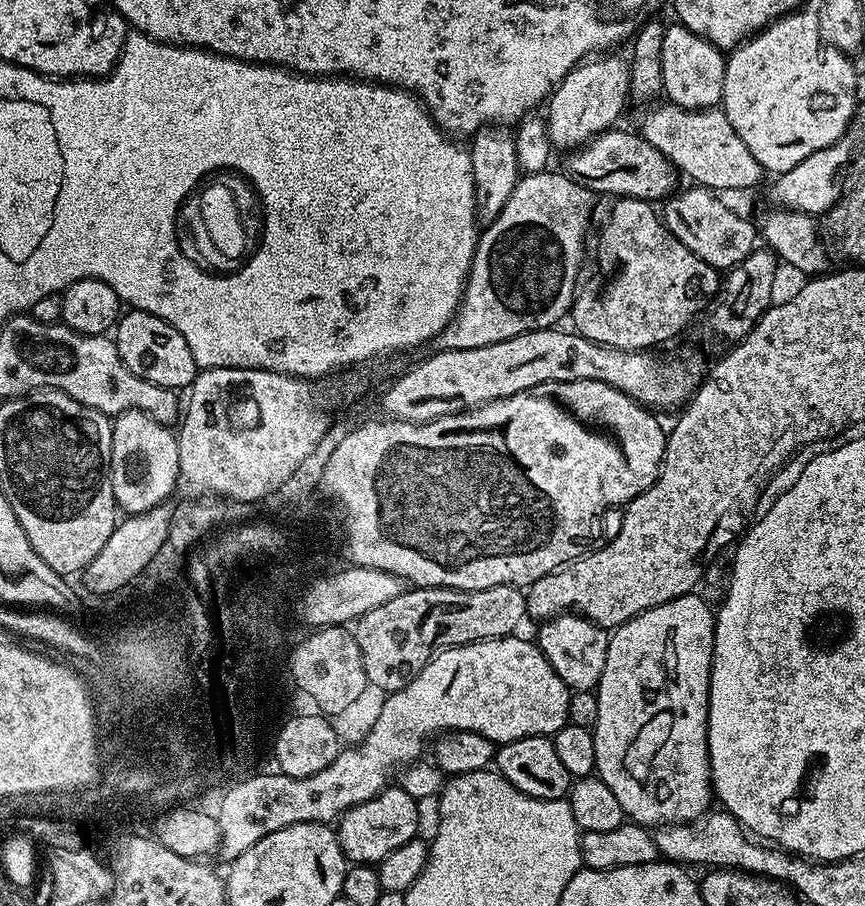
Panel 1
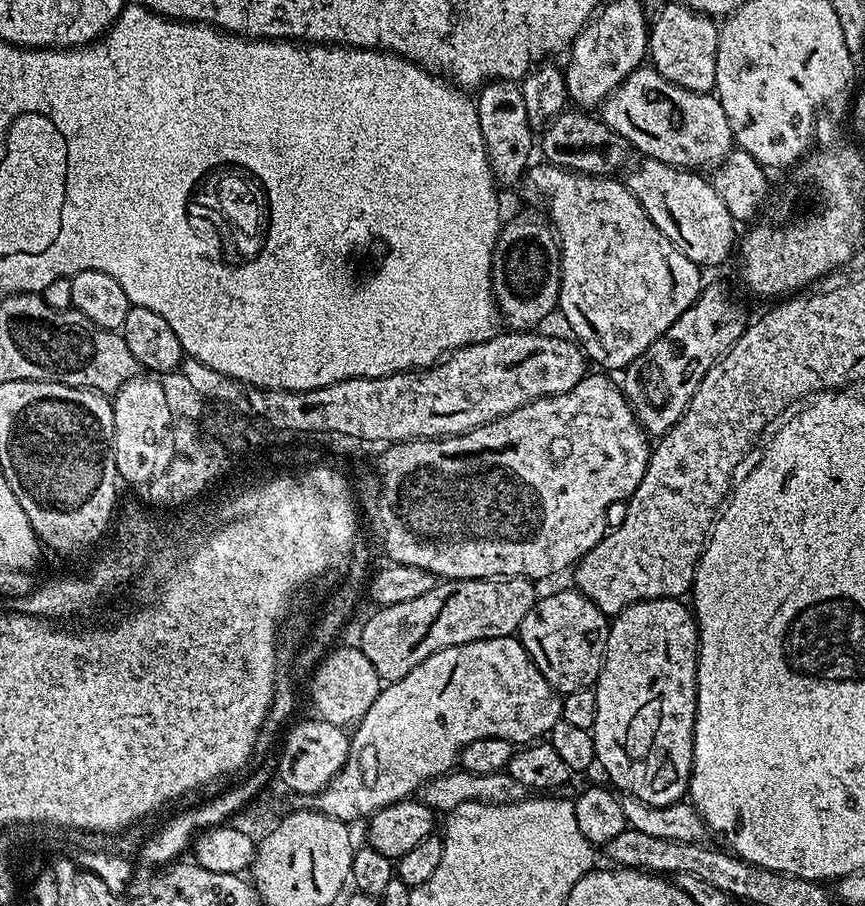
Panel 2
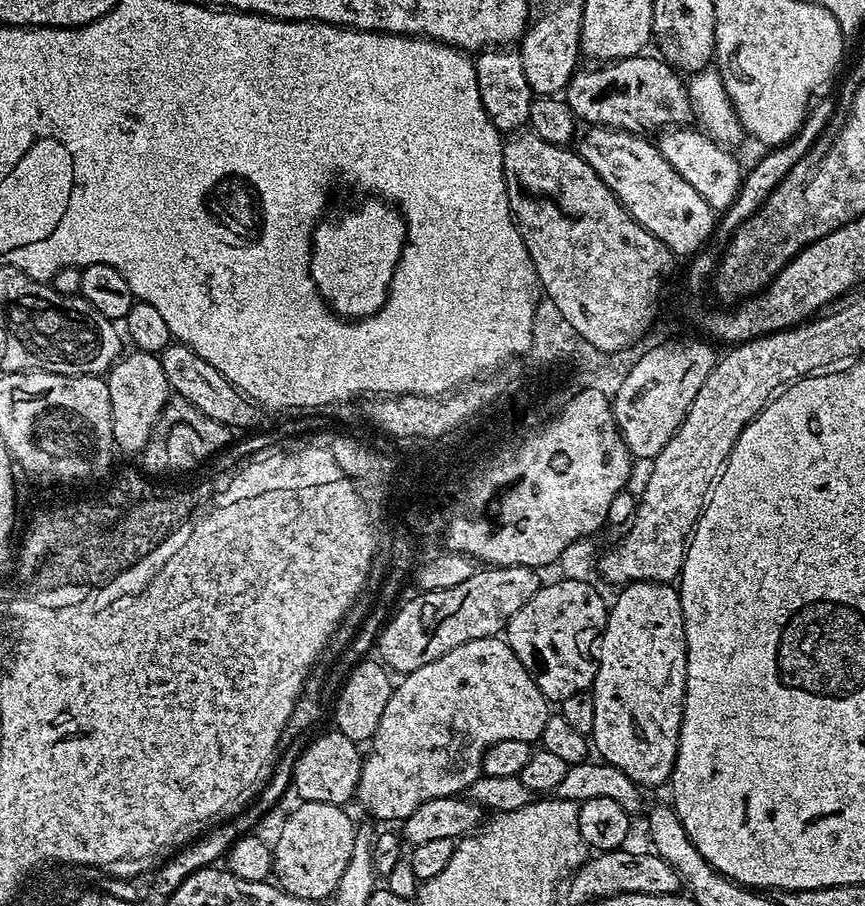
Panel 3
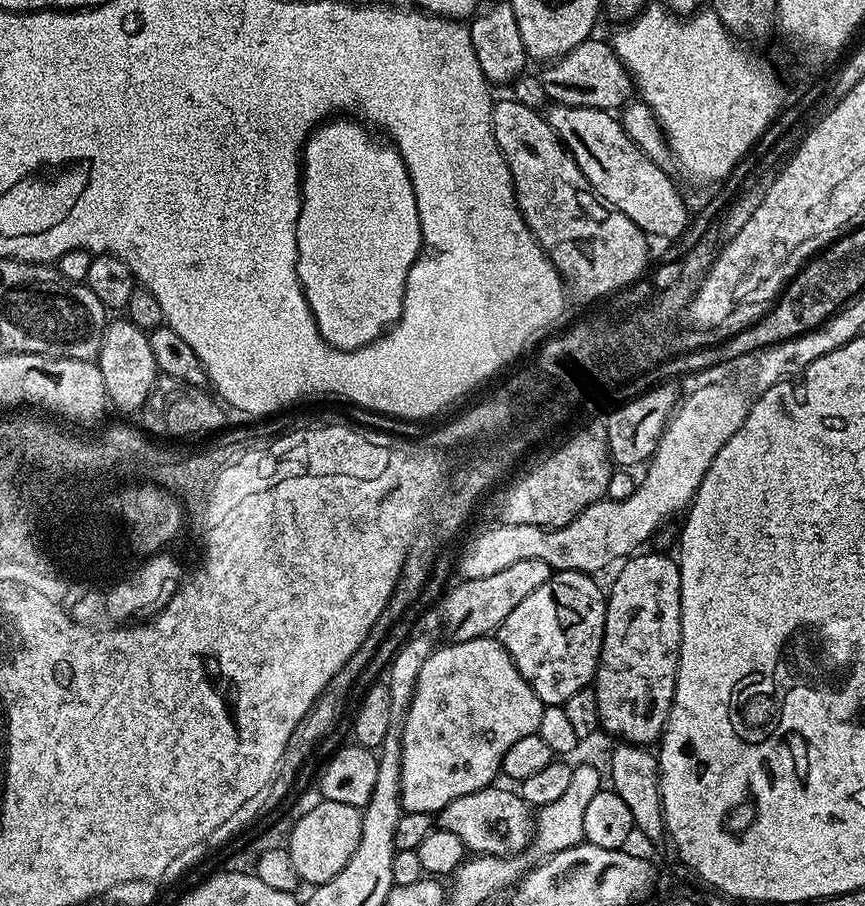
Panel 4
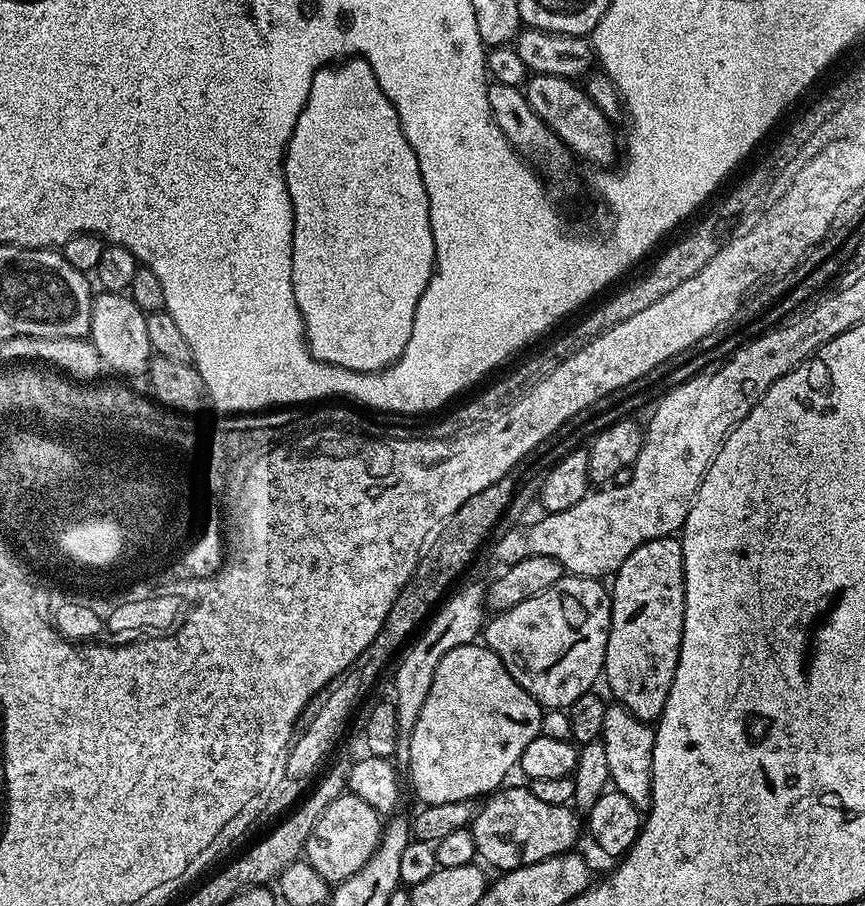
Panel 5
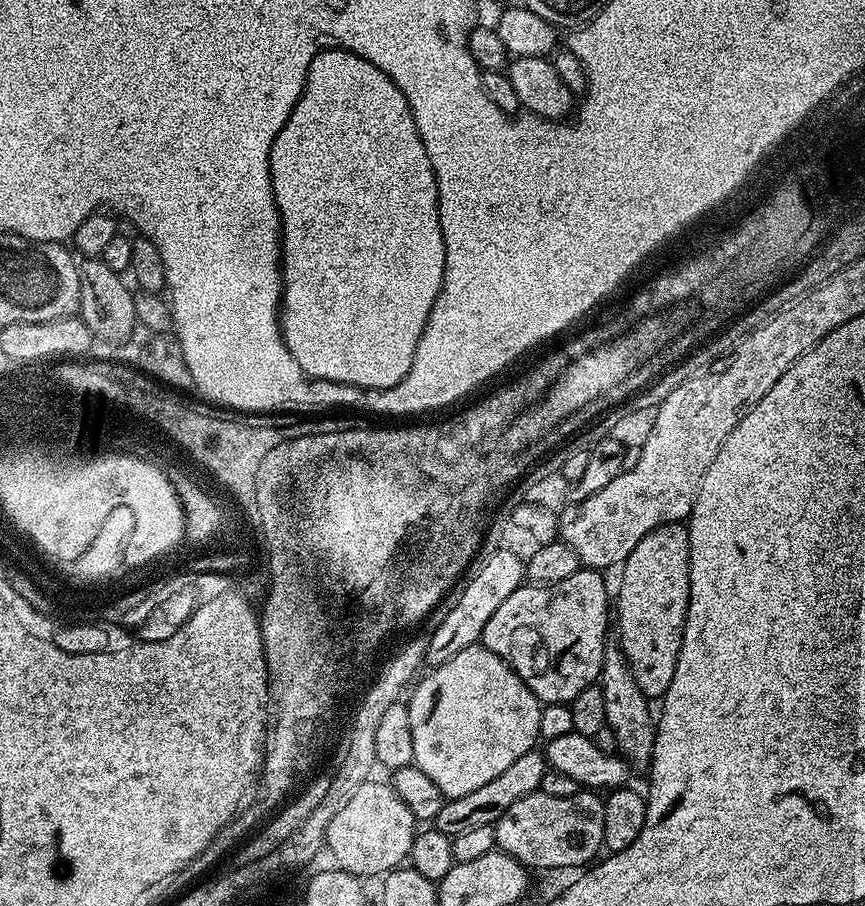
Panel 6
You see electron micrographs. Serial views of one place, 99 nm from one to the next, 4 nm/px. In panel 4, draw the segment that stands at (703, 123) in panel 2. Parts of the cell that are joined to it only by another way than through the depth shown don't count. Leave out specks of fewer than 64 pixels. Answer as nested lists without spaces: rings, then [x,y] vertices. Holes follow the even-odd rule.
[[[596,39],[582,41],[578,46],[574,46],[574,50],[545,63],[541,67],[544,69],[539,69],[538,75],[549,101],[568,106],[601,108],[604,112],[619,110],[628,103],[634,92],[628,67],[616,57],[616,52],[607,39]]]

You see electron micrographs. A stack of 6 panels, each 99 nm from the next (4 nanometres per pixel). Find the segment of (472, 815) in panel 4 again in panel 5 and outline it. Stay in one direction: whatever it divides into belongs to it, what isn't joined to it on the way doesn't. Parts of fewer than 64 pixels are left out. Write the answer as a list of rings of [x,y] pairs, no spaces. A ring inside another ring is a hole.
[[[528,786],[508,787],[501,787],[495,794],[489,795],[470,823],[477,857],[485,865],[493,864],[496,870],[509,872],[534,862],[542,862],[551,856],[561,856],[577,847],[575,844],[580,832],[582,836],[582,820],[576,817],[578,812],[575,807],[567,804],[549,806],[534,798]]]

